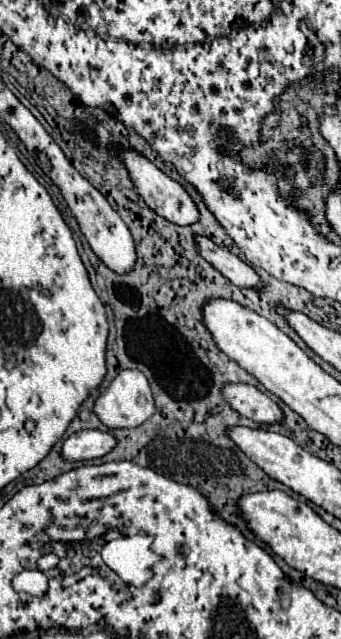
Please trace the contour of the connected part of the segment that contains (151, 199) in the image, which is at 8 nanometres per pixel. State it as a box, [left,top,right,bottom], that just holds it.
[121,152,199,226]

